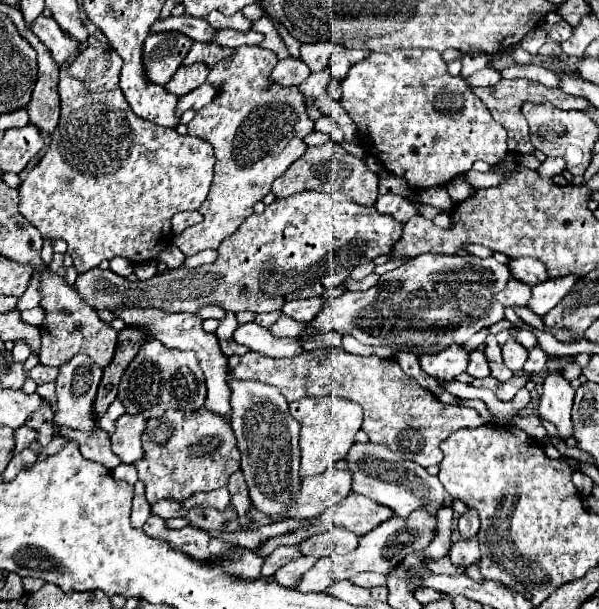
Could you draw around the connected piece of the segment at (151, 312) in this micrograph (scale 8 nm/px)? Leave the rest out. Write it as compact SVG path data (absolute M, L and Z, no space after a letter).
M117 307L113 311L113 315L117 319L121 319L127 327L137 327L143 329L149 337L159 339L165 347L173 347L173 349L191 349L195 351L199 365L205 373L205 383L207 383L207 399L205 399L205 407L213 413L221 413L223 417L229 417L229 389L225 385L225 377L227 377L227 357L221 353L219 349L219 341L213 333L203 331L203 319L199 315L193 313L167 313L163 309L131 309L131 307Z

